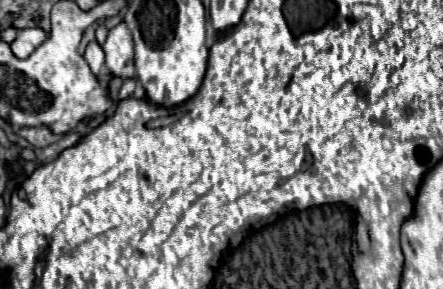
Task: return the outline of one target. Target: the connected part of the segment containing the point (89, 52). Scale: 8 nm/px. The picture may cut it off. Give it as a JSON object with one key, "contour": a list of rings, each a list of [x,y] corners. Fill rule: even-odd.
{"contour":[[[96,40],[90,42],[90,46],[86,48],[84,58],[86,58],[86,62],[88,62],[92,74],[94,74],[94,76],[100,76],[102,66],[104,66],[104,50],[102,50],[102,46],[96,44]]]}

